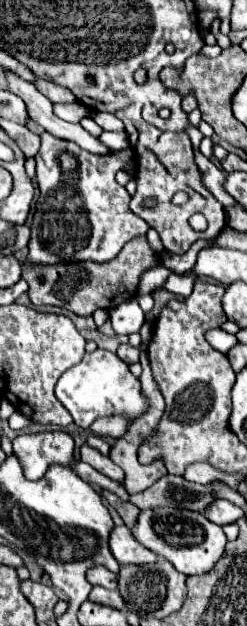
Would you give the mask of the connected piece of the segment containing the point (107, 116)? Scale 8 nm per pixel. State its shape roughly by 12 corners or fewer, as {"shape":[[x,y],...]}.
{"shape":[[94,112],[92,120],[110,132],[124,132],[124,124],[110,112]]}

